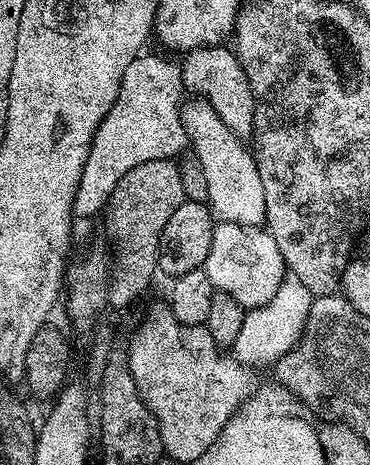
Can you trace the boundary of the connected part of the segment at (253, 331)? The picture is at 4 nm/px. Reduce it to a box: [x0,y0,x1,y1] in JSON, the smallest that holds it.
[233,275,312,366]

